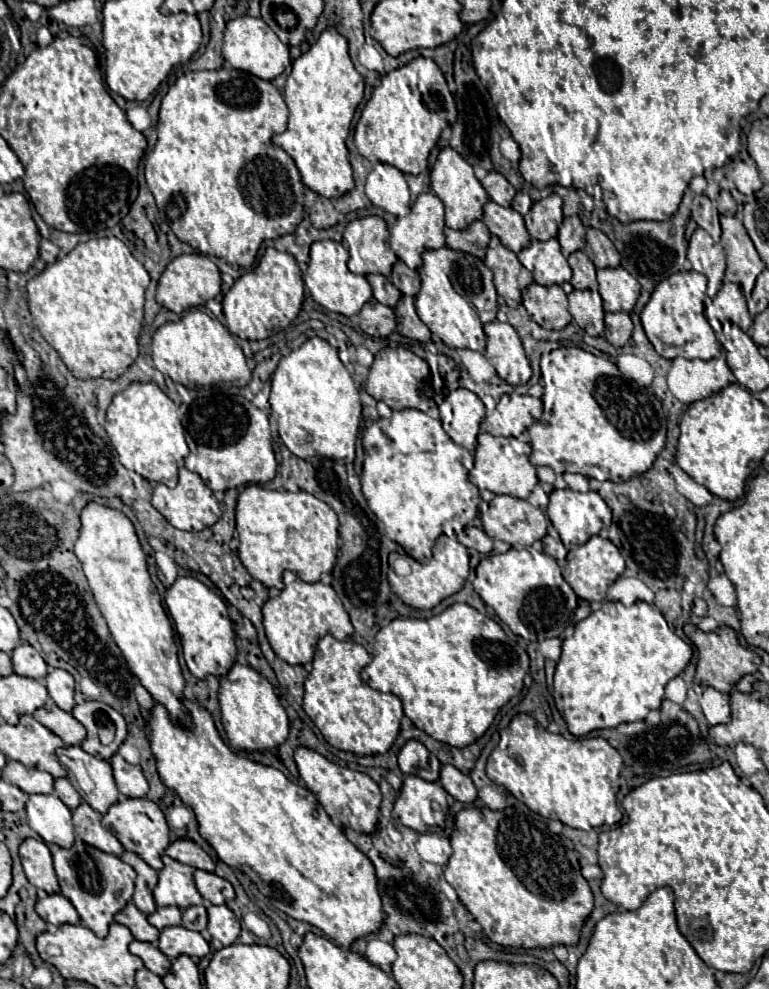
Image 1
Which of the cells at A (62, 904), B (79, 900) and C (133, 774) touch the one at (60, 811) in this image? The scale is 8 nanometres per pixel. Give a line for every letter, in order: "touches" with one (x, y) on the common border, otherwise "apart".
A: apart
B: touches (61, 846)
C: apart

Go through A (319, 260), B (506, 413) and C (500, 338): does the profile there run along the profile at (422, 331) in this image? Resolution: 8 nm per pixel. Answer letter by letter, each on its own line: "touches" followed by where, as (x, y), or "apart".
A: apart
B: apart
C: apart

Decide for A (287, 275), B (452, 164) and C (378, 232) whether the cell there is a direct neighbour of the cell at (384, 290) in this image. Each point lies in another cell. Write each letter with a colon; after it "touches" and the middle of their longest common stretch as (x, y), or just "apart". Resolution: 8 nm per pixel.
A: apart
B: apart
C: touches (377, 273)

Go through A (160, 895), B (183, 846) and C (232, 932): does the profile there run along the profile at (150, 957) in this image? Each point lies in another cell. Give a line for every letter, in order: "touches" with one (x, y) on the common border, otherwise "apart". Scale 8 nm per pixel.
A: apart
B: apart
C: apart

